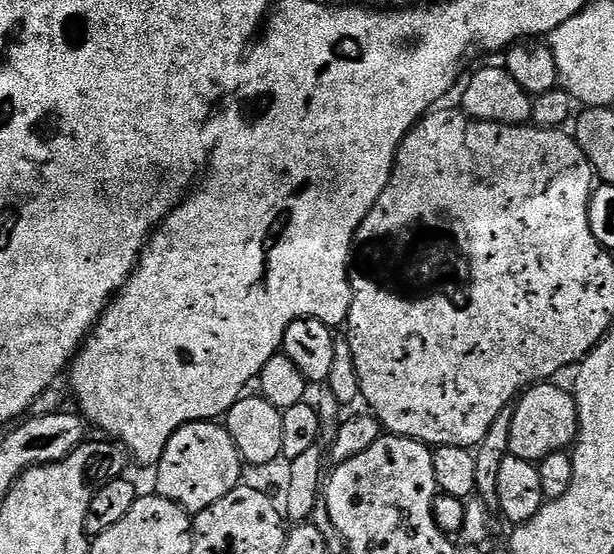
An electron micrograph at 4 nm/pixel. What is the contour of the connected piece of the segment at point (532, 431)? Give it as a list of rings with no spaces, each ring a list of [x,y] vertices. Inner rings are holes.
[[[556,382],[534,383],[516,400],[511,417],[509,454],[537,463],[556,451],[572,448],[577,442],[577,400],[572,390],[556,387]]]

